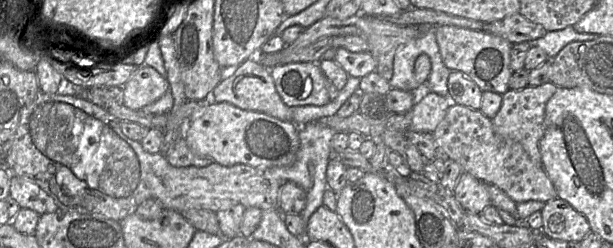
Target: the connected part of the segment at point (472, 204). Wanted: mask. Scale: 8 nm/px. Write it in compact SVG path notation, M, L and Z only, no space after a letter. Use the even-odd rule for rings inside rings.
M463 172L459 177L454 197L468 213L482 214L486 207L492 205L487 184L467 172Z

